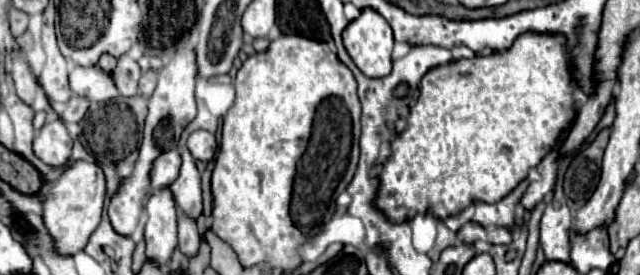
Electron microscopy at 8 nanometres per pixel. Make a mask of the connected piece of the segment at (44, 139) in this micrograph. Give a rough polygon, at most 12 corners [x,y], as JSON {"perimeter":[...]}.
{"perimeter":[[61,120],[45,122],[33,152],[49,166],[63,166],[73,140]]}

